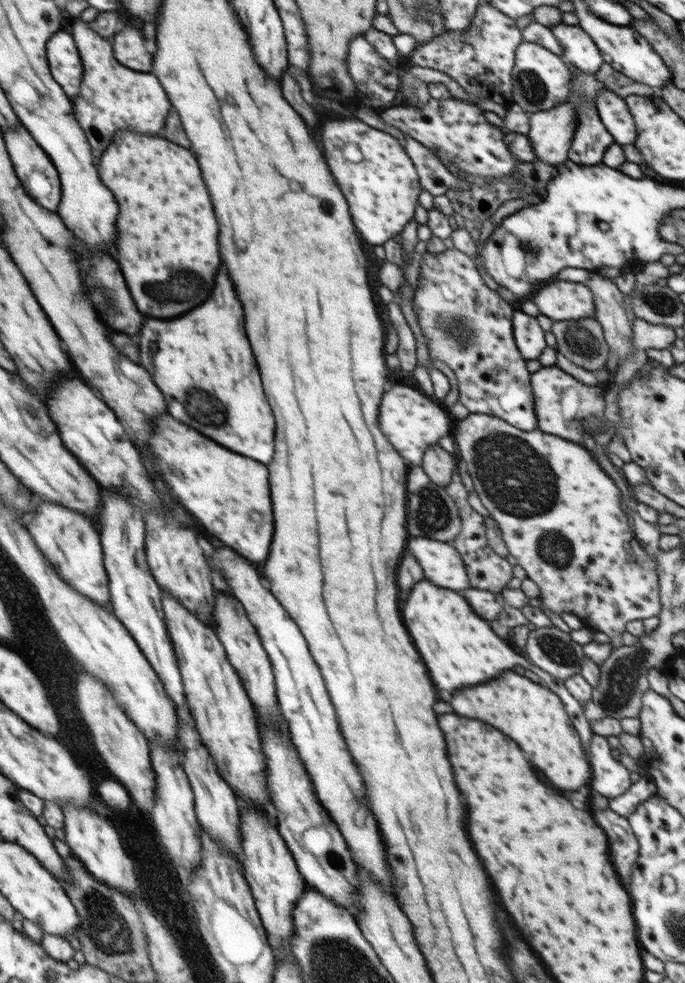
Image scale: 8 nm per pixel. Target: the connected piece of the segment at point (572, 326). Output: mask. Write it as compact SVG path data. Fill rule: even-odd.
M595 317L554 321L551 332L556 336L557 353L586 370L606 367L609 348L602 325Z

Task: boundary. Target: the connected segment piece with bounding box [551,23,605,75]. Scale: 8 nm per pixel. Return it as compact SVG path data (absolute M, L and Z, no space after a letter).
M564 23L551 27L559 42L564 56L582 72L596 74L604 65L602 53L598 50L592 37L580 26L570 26Z

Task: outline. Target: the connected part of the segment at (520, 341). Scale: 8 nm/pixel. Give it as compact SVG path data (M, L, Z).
M516 310L512 322L517 350L522 358L524 360L539 359L547 344L544 340L545 332L538 324L536 317L522 310Z

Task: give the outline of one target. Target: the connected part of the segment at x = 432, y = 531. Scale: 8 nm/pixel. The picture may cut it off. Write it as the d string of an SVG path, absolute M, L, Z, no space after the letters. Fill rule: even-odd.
M411 466L407 476L408 510L406 510L406 530L412 536L429 538L440 542L452 542L460 532L461 520L456 503L444 488L431 481L421 466Z

